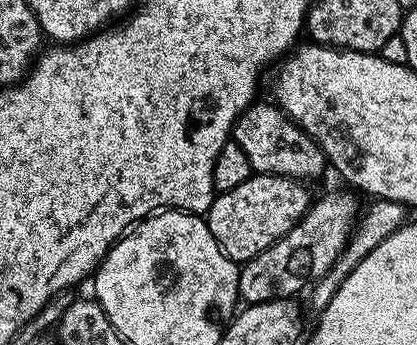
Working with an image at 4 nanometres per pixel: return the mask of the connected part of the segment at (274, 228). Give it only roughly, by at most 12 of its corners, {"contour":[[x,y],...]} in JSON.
{"contour":[[252,173],[216,193],[209,232],[237,264],[303,219],[302,181]]}

